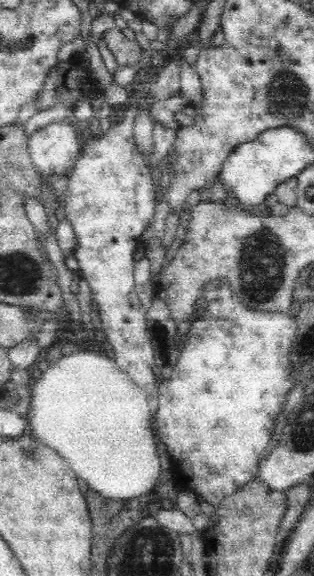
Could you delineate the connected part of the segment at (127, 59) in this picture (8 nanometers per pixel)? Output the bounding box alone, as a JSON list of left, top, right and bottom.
[102,27,142,67]

